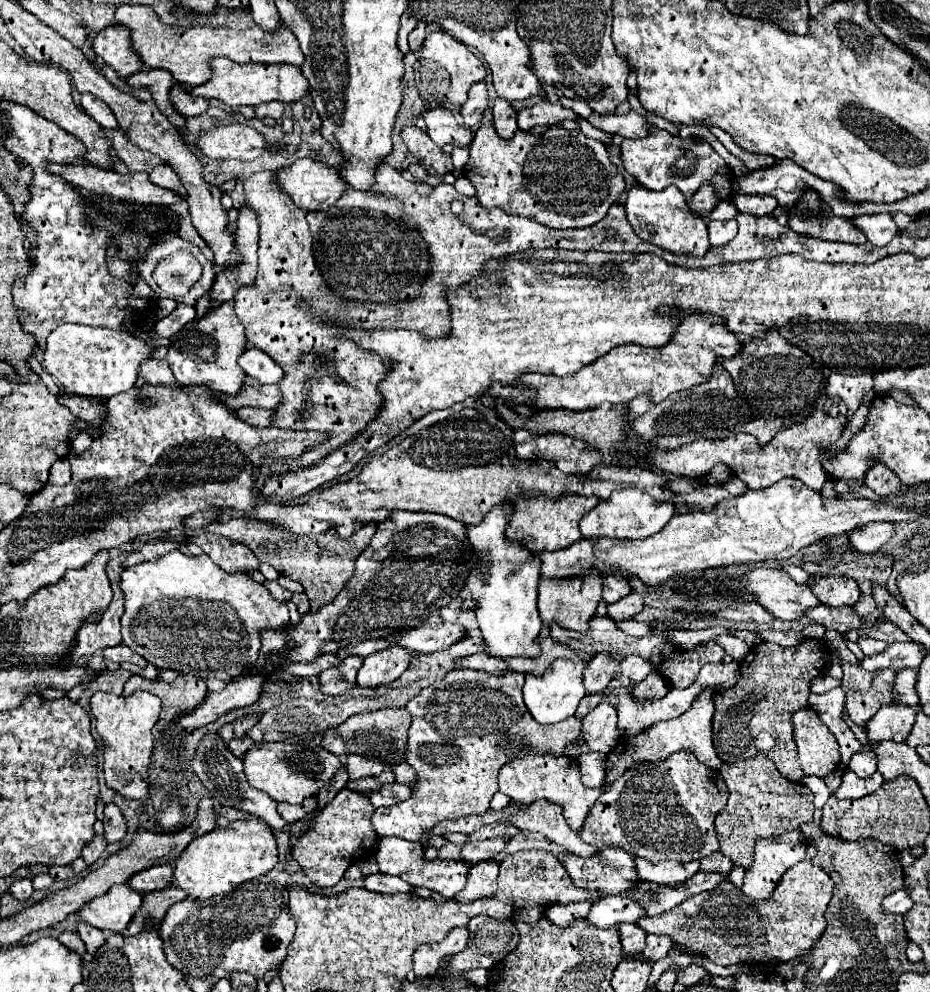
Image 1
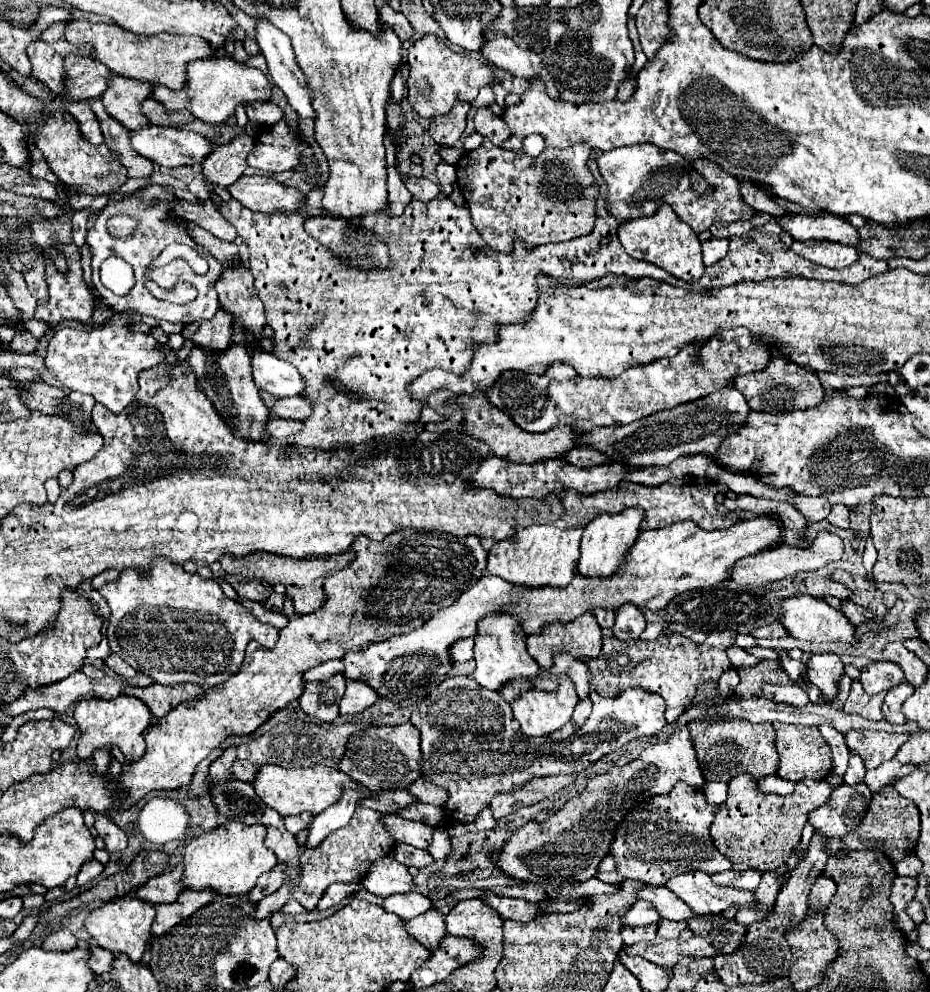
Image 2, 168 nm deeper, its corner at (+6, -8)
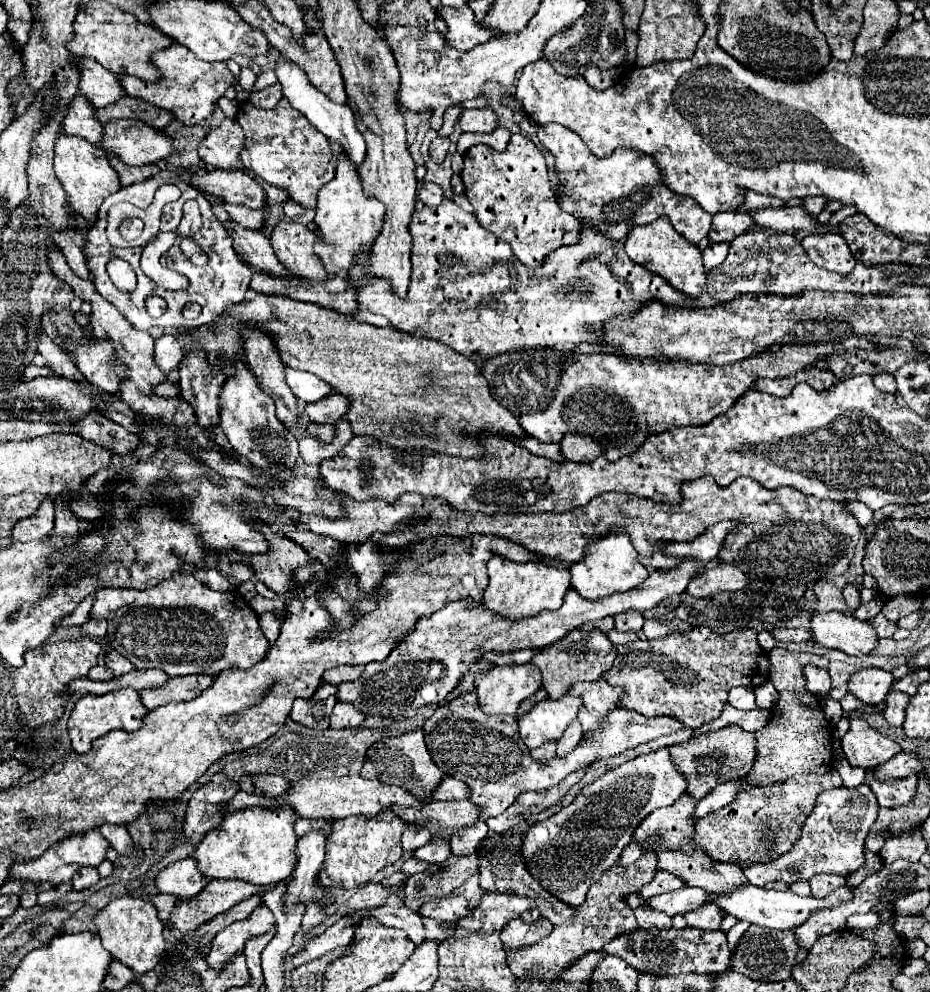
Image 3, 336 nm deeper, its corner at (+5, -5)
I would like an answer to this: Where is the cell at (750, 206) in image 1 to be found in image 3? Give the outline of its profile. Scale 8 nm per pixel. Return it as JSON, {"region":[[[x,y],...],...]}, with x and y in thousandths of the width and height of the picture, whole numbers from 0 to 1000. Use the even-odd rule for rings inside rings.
{"region":[[[783,212],[766,218],[766,230],[761,234],[761,242],[763,246],[785,244],[787,240],[802,234],[809,228],[811,228],[811,222],[804,220],[804,216],[798,216],[794,212]]]}

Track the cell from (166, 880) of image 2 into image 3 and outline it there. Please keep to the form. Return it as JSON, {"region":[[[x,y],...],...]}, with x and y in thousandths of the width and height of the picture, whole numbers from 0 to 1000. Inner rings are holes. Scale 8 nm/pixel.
{"region":[[[206,863],[191,867],[191,869],[185,869],[168,885],[168,893],[172,899],[189,901],[196,907],[209,905],[211,901],[215,901],[215,897],[222,891],[224,891],[224,887],[215,881],[211,867]]]}

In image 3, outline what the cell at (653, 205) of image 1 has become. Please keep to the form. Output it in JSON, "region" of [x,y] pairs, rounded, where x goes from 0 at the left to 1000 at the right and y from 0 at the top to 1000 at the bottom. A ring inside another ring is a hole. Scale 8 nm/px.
{"region":[[[708,220],[701,226],[695,228],[682,228],[675,236],[673,244],[673,256],[680,260],[680,264],[692,268],[701,276],[714,280],[723,290],[735,294],[742,300],[753,300],[757,286],[759,286],[759,270],[755,266],[755,256],[748,246],[740,246],[738,240],[731,240],[727,232],[723,232],[723,226],[718,220]]]}

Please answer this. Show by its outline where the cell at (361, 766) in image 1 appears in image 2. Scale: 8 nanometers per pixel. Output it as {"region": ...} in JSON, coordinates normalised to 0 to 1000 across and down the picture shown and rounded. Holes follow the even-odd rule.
{"region":[[[369,795],[369,803],[337,826],[328,854],[341,854],[356,838],[371,834],[377,828],[386,805],[386,795]]]}

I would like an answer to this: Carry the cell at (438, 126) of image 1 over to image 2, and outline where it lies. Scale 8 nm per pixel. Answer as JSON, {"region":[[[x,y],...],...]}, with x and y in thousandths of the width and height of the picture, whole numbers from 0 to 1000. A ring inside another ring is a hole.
{"region":[[[470,148],[470,154],[474,156],[474,160],[476,160],[478,164],[483,164],[483,166],[491,166],[494,158],[498,156],[498,150],[491,150],[491,148],[481,148],[481,150]]]}

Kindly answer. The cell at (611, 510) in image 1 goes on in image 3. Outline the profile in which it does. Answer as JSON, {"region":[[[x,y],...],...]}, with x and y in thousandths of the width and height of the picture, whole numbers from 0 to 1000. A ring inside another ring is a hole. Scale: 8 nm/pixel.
{"region":[[[656,538],[632,548],[632,558],[628,565],[613,571],[615,587],[613,591],[630,605],[643,605],[660,597],[675,597],[686,593],[695,583],[697,575],[686,567],[686,558],[673,538]]]}

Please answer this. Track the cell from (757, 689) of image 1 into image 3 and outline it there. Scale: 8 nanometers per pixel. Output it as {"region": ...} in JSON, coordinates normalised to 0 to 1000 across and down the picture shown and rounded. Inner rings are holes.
{"region":[[[781,732],[768,738],[755,740],[751,744],[744,744],[740,748],[720,752],[718,756],[723,760],[723,768],[727,770],[727,774],[731,774],[731,780],[740,784],[738,800],[753,806],[759,800],[763,800],[770,794],[770,790],[798,784],[806,778],[813,762],[813,744],[809,738],[802,738],[796,732]]]}

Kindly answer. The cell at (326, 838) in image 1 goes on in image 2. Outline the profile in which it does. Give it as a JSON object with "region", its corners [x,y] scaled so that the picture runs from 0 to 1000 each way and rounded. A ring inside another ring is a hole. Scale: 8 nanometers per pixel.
{"region":[[[384,811],[382,820],[380,820],[380,826],[375,828],[373,834],[369,836],[362,836],[360,840],[354,840],[347,848],[347,852],[341,852],[339,856],[330,856],[326,854],[324,856],[324,864],[322,864],[322,887],[318,891],[311,889],[305,890],[302,896],[298,896],[294,902],[289,902],[287,906],[283,906],[278,910],[278,920],[276,924],[285,924],[287,920],[294,920],[298,916],[302,916],[309,908],[317,906],[322,908],[330,918],[339,916],[343,906],[347,904],[349,896],[356,892],[356,890],[377,890],[377,888],[388,888],[397,874],[401,872],[401,868],[405,868],[408,864],[414,864],[420,860],[420,854],[423,854],[423,844],[412,836],[412,832],[408,830],[408,824],[410,820],[401,818],[401,816],[395,816],[390,811]]]}

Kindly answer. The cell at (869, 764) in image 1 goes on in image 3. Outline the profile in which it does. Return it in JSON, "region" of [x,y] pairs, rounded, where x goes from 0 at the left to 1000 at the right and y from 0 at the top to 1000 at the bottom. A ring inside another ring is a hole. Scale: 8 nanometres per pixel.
{"region":[[[903,764],[903,766],[901,766],[899,776],[901,776],[901,780],[903,780],[903,784],[905,784],[905,790],[908,790],[910,794],[920,794],[920,792],[925,792],[925,790],[931,788],[931,778],[925,776],[925,774],[914,772],[910,764]]]}

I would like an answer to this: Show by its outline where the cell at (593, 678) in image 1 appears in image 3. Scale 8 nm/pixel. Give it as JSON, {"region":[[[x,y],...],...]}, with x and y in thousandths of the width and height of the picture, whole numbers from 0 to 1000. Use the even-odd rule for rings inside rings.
{"region":[[[619,726],[619,728],[615,728],[615,730],[611,732],[611,736],[606,738],[606,742],[600,746],[600,750],[598,750],[598,762],[609,762],[609,760],[613,760],[615,754],[622,752],[622,748],[624,748],[624,744],[626,744],[624,740],[626,740],[626,734],[624,734],[624,728]]]}

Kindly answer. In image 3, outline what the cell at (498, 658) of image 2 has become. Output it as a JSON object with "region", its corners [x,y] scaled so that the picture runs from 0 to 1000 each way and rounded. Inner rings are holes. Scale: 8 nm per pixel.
{"region":[[[551,669],[551,671],[529,671],[525,677],[512,679],[512,704],[520,720],[548,720],[553,722],[561,706],[570,704],[583,692],[581,673],[574,669]]]}

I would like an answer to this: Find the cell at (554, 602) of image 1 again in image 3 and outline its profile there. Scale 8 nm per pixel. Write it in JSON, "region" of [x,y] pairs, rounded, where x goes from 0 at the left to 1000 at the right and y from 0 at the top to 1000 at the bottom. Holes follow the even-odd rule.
{"region":[[[624,633],[613,635],[602,647],[583,653],[578,659],[574,659],[572,669],[576,669],[583,675],[583,688],[585,696],[589,698],[589,704],[602,706],[619,688],[641,688],[647,685],[647,681],[658,673],[662,665],[662,651],[654,645],[654,641],[645,635],[628,637]]]}

